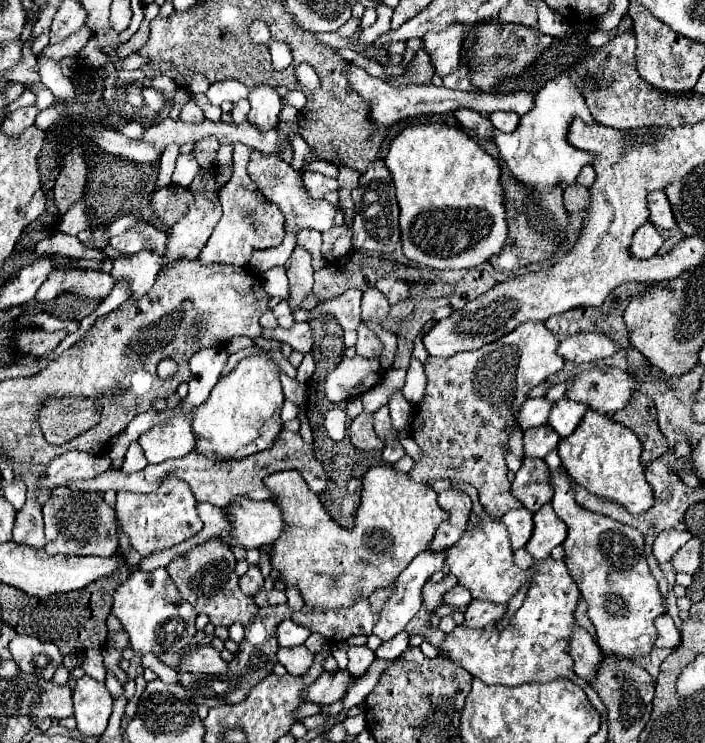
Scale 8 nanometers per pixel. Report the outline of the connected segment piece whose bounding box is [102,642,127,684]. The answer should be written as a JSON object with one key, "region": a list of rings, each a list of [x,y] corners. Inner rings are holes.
{"region":[[[107,642],[105,644],[105,648],[102,650],[103,658],[105,658],[105,668],[107,670],[111,670],[117,678],[119,678],[119,682],[121,684],[125,684],[125,680],[127,680],[127,674],[117,666],[117,662],[121,660],[121,652],[117,650],[117,648],[113,648],[111,646],[111,642]]]}

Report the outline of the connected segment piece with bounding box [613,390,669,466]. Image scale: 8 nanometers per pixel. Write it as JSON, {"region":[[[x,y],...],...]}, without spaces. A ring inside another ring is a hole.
{"region":[[[635,390],[627,408],[615,412],[613,420],[627,426],[641,440],[643,444],[641,462],[645,466],[669,450],[669,442],[657,424],[655,404],[647,394],[641,394]]]}

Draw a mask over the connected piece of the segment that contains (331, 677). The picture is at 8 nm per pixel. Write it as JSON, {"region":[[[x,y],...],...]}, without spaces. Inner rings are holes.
{"region":[[[335,670],[335,672],[323,672],[307,690],[305,698],[309,702],[317,702],[321,706],[329,706],[333,702],[339,702],[345,696],[347,684],[351,676],[347,670]]]}

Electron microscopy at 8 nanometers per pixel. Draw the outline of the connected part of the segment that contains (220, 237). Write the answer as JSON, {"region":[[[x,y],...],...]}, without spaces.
{"region":[[[235,144],[233,178],[223,186],[219,196],[223,206],[223,216],[199,254],[201,264],[221,262],[221,264],[233,264],[233,266],[247,266],[253,250],[279,246],[285,238],[285,216],[281,212],[275,212],[275,206],[271,206],[265,200],[263,192],[259,192],[259,188],[255,188],[255,182],[247,176],[247,160],[251,158],[249,154],[251,154],[251,148],[243,144]]]}

